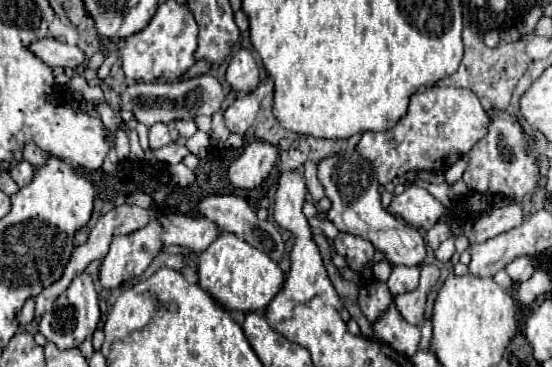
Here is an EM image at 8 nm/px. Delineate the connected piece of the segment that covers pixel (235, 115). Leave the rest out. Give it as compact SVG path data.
M253 93L237 97L237 101L223 113L225 123L231 133L245 135L245 131L255 123L259 113L259 101Z

